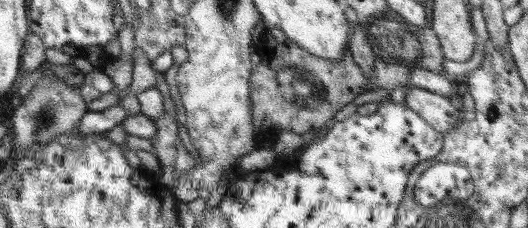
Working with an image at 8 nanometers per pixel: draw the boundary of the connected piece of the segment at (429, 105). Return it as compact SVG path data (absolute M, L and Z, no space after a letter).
M411 86L405 94L404 102L407 107L413 109L413 112L420 113L433 128L437 129L437 132L447 134L447 132L455 130L457 110L449 102L449 98Z

